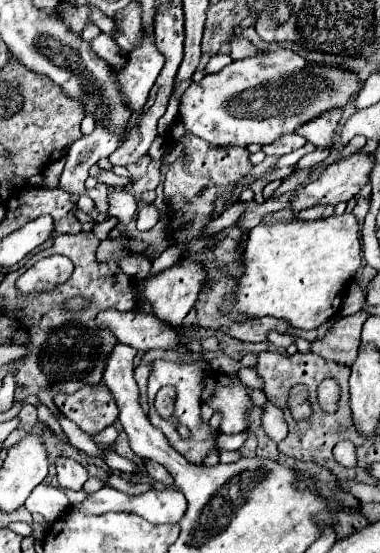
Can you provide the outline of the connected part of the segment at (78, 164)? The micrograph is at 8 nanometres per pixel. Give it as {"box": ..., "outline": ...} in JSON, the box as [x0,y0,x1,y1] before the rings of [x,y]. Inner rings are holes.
{"box":[60,127,120,215],"outline":[[[96,127],[92,135],[82,137],[68,149],[66,167],[60,177],[60,185],[64,187],[64,191],[80,195],[78,199],[80,211],[88,215],[96,211],[96,203],[86,195],[86,187],[84,187],[86,175],[92,165],[96,165],[102,157],[112,155],[118,149],[118,145],[120,145],[118,137],[114,137],[104,127]]]}

